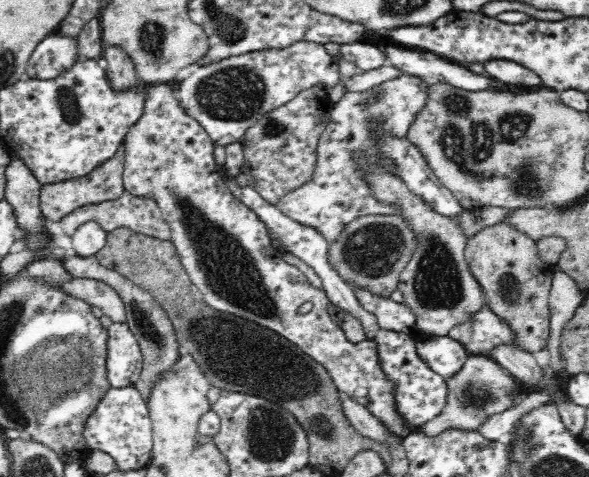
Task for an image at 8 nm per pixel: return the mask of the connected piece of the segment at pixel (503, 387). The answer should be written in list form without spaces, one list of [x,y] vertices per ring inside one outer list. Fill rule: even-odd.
[[[469,354],[465,359],[466,363],[461,367],[454,377],[446,378],[447,402],[443,406],[441,414],[432,418],[426,425],[423,425],[421,433],[427,437],[435,437],[443,432],[452,431],[458,428],[459,431],[478,431],[480,423],[494,413],[502,413],[510,409],[513,400],[519,395],[521,399],[526,399],[529,395],[530,387],[519,382],[506,368],[503,368],[492,357],[483,354]]]

